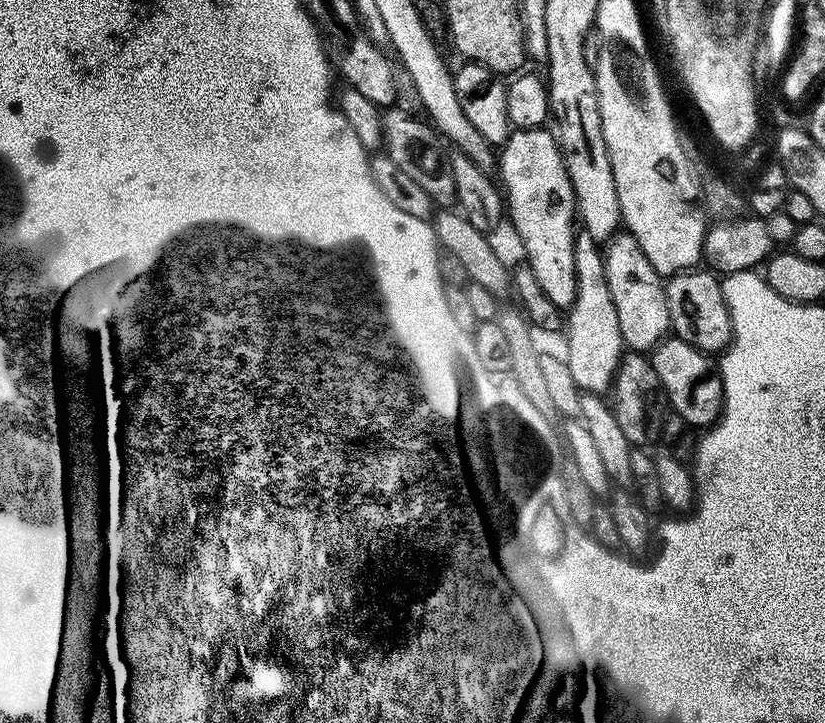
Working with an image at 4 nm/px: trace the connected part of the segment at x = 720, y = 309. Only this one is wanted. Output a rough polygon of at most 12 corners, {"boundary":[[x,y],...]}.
{"boundary":[[711,271],[664,285],[675,339],[720,354],[732,319]]}

